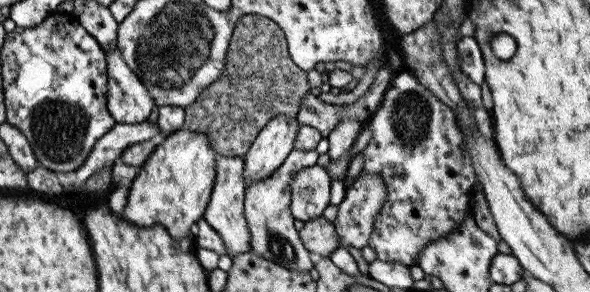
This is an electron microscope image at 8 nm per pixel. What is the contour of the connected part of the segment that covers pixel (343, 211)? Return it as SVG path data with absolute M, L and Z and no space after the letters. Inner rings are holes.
M362 170L352 185L346 187L346 194L343 201L337 205L338 218L333 222L340 240L340 247L348 246L362 249L369 245L373 225L380 212L380 207L387 198L387 187L384 180L376 174Z

